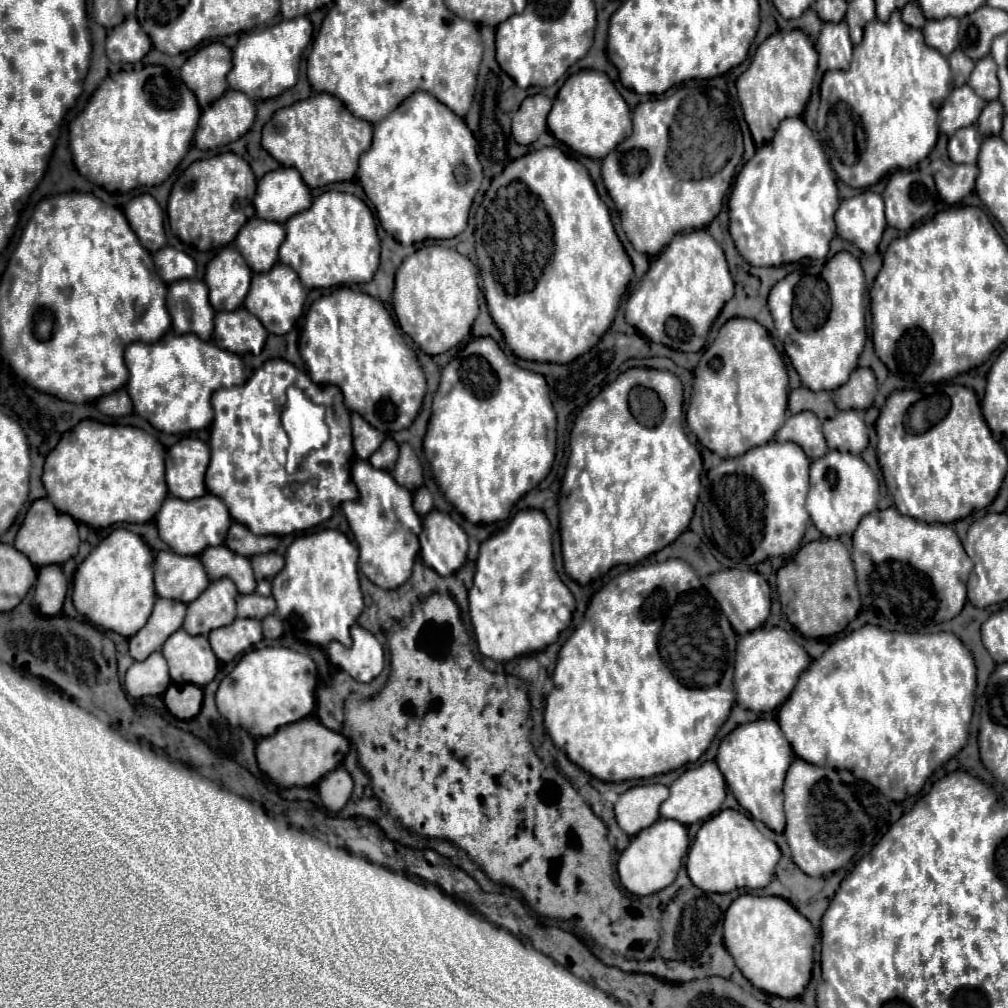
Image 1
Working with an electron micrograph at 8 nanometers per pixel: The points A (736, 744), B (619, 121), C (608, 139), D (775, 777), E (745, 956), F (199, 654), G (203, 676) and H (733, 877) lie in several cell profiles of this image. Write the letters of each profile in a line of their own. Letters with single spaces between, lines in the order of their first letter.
A D
B C
E
F G
H

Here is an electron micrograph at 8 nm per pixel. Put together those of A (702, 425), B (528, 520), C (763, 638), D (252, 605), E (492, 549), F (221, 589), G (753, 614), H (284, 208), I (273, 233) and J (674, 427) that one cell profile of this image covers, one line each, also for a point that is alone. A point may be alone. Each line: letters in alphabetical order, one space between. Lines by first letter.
A
B E
C
D
F
G
H
I
J

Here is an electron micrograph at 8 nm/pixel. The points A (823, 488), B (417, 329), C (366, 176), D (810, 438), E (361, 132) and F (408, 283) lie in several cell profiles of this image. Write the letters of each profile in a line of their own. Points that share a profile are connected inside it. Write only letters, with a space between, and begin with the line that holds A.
A
B F
C
D
E

